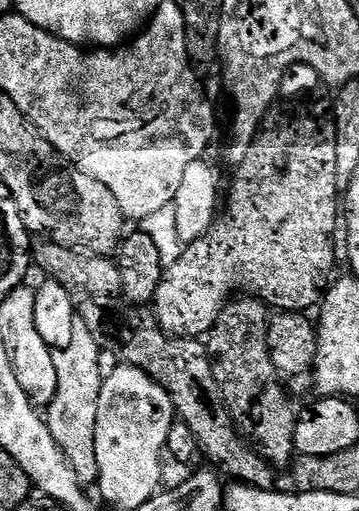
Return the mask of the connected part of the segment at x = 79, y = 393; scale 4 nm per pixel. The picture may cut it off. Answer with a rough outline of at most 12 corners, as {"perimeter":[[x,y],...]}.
{"perimeter":[[74,320],[45,418],[83,487],[98,482],[101,345]]}

